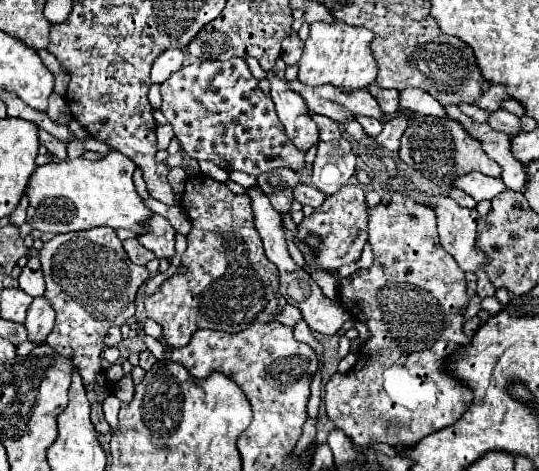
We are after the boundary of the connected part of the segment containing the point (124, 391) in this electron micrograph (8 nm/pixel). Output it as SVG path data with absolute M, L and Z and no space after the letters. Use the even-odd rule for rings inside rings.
M123 377L119 383L117 383L117 387L115 387L115 395L121 399L121 401L131 401L133 399L133 391L135 391L135 385L133 385L133 381L131 381L131 377Z

